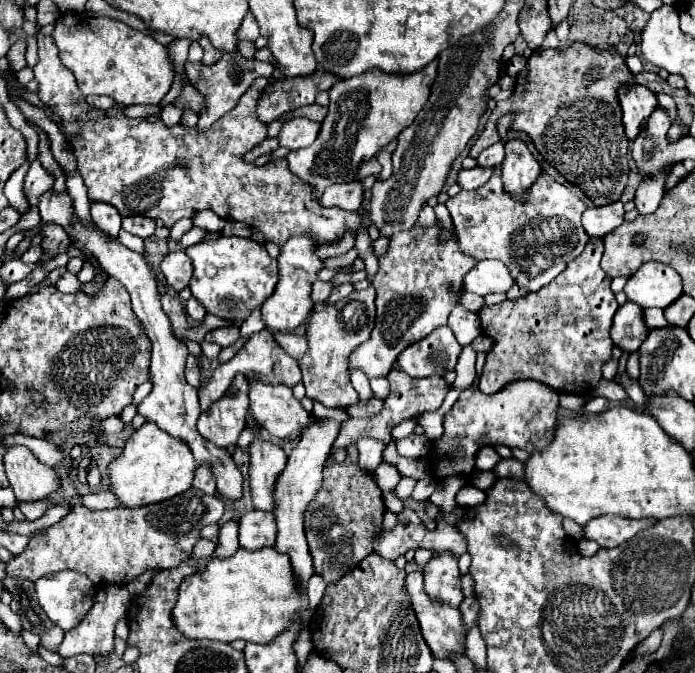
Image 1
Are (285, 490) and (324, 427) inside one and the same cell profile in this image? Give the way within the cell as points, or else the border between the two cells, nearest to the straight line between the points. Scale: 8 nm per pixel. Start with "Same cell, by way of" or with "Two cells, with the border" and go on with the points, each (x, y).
Same cell, by way of (308, 460)

